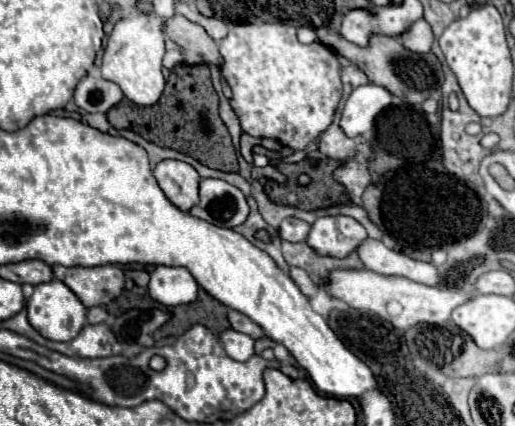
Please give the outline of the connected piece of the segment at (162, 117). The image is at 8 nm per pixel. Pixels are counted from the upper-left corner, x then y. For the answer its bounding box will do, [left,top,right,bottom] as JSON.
[108,65,230,167]

